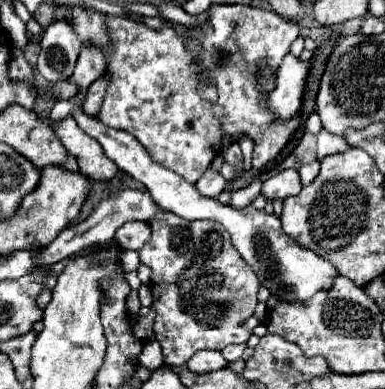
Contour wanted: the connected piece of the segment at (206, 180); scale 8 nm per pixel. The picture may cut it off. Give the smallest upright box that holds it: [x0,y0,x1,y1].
[195,169,227,199]

